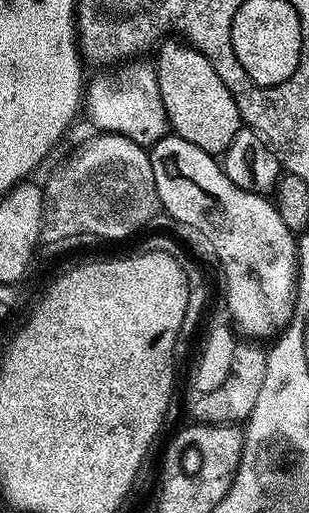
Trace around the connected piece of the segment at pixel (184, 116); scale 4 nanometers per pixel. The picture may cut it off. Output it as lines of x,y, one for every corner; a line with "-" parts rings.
166,41
157,48
158,65
156,72
158,75
160,97
163,98
164,107
167,109
167,119
169,130
177,135
179,139
188,141
196,145
196,149
204,149
204,153
215,157
225,156
226,150
232,145
232,141
238,132
243,130
244,124
242,114
224,81
220,81
220,73
201,53
182,41

